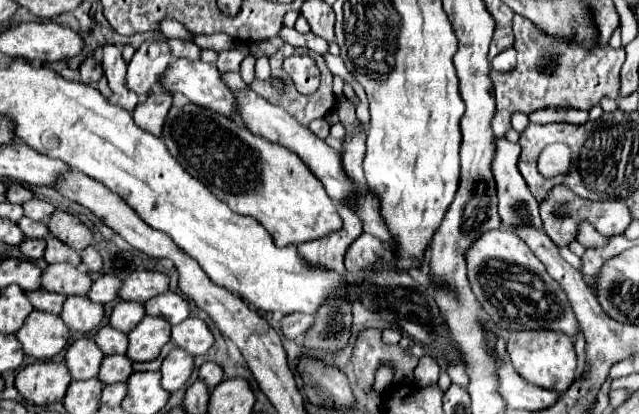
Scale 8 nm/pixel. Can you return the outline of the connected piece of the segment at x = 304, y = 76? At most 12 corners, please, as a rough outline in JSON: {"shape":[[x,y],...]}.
{"shape":[[291,55],[285,71],[299,93],[311,93],[311,57]]}

